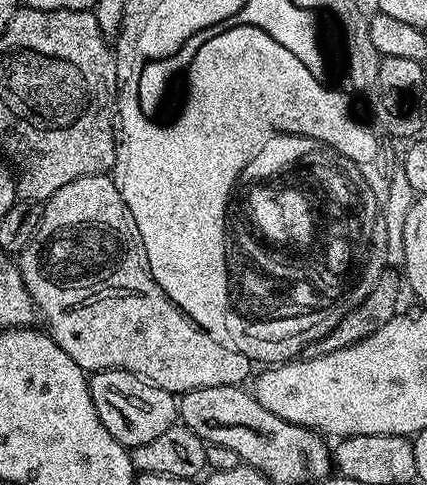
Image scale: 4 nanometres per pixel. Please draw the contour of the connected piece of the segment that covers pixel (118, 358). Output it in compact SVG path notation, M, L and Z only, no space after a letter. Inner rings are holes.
M110 176L78 177L73 179L73 183L65 183L65 187L61 187L61 191L57 191L51 196L43 205L43 218L37 227L37 235L33 235L29 247L25 247L25 251L18 254L17 257L21 279L25 283L25 291L29 291L38 316L42 320L43 317L47 320L48 327L46 326L46 328L49 330L49 336L57 343L57 347L61 347L61 351L65 351L65 355L69 355L69 359L73 359L73 363L77 363L85 371L98 371L101 369L129 371L176 395L182 395L201 387L242 386L244 384L243 380L247 376L249 376L248 378L252 376L253 363L245 355L238 353L230 344L214 341L196 321L192 321L187 314L182 313L167 298L165 291L161 291L161 287L153 279L153 275L149 271L147 262L141 252L142 248L143 244L141 243L141 235L137 231L137 223L133 223L133 213L129 211L127 201L121 199L121 191L117 191L117 187Z

